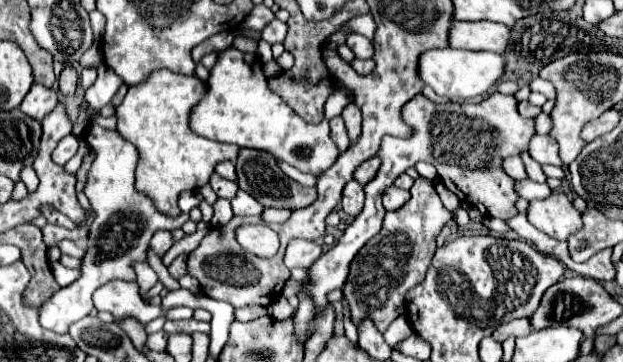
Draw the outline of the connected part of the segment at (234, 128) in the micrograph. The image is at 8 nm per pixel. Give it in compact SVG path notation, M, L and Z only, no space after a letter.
M236 48L222 50L216 64L210 68L206 94L190 112L190 130L216 142L266 150L282 162L316 176L328 170L340 156L338 146L328 136L328 120L310 126L298 118L298 114L294 114L294 110L290 110L290 106L286 106L286 102L268 88L268 80L258 58Z

